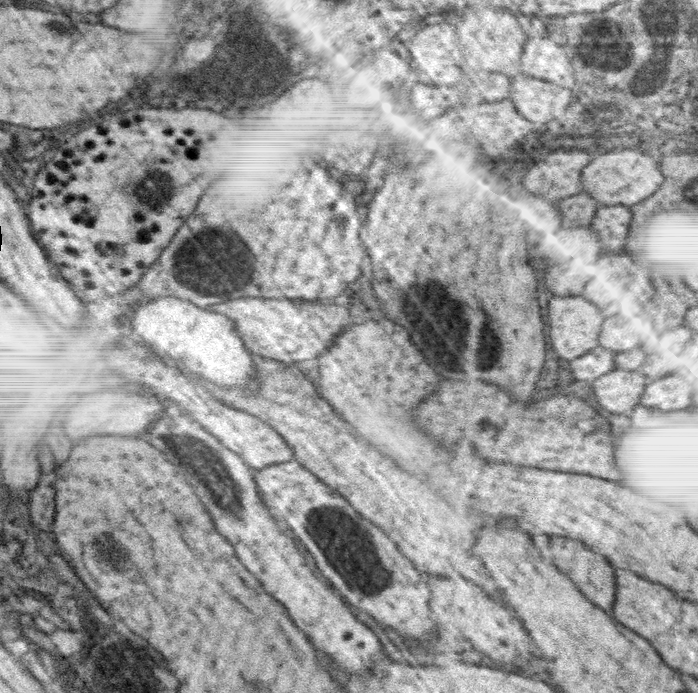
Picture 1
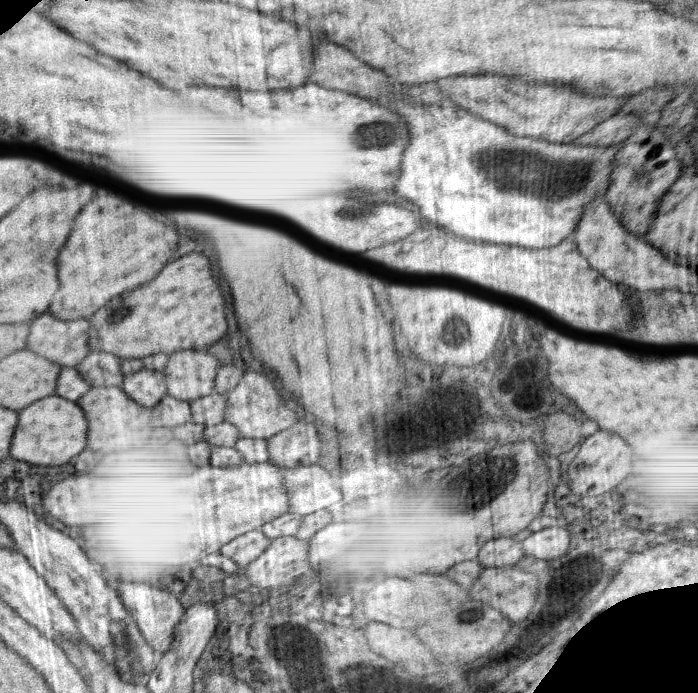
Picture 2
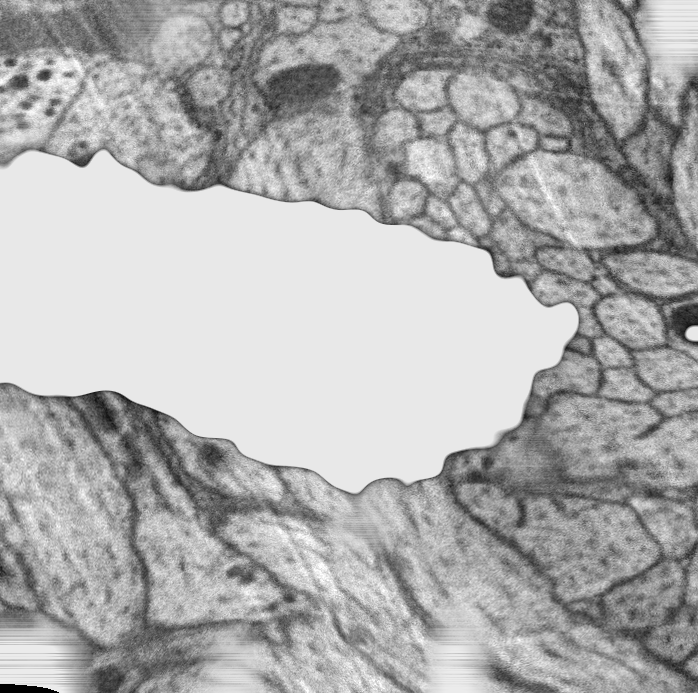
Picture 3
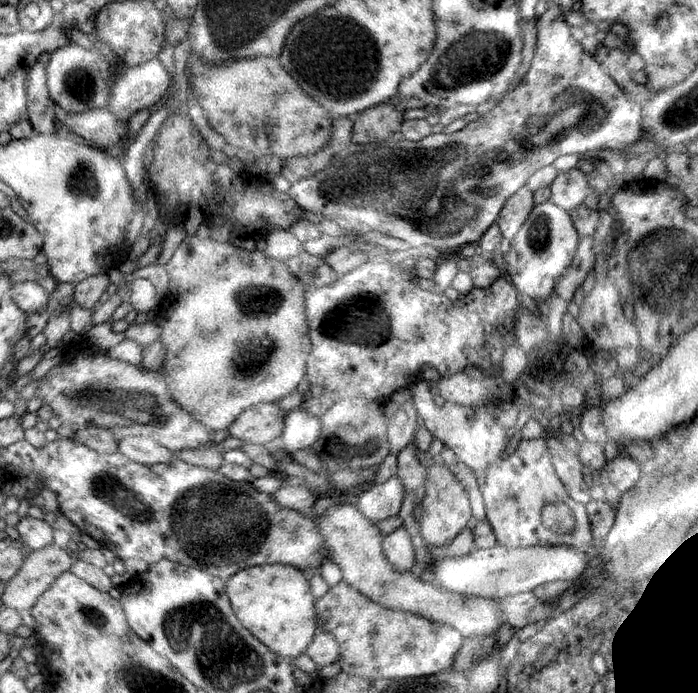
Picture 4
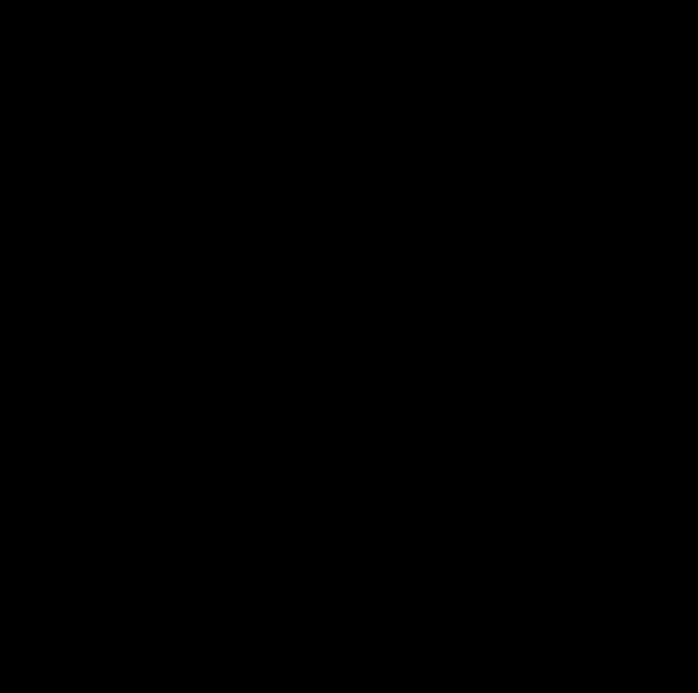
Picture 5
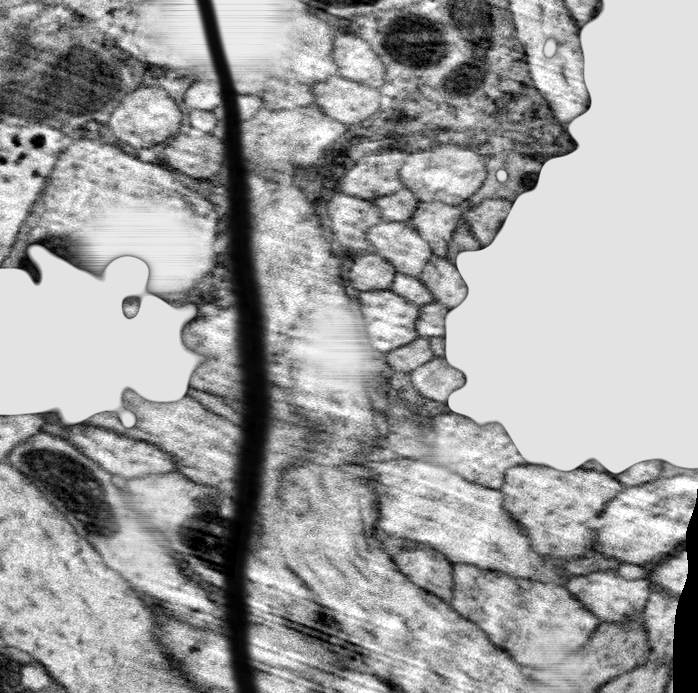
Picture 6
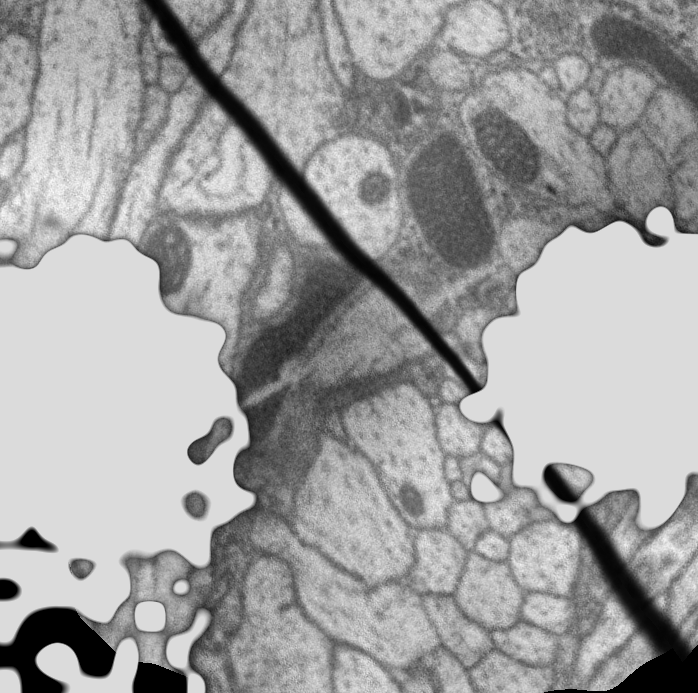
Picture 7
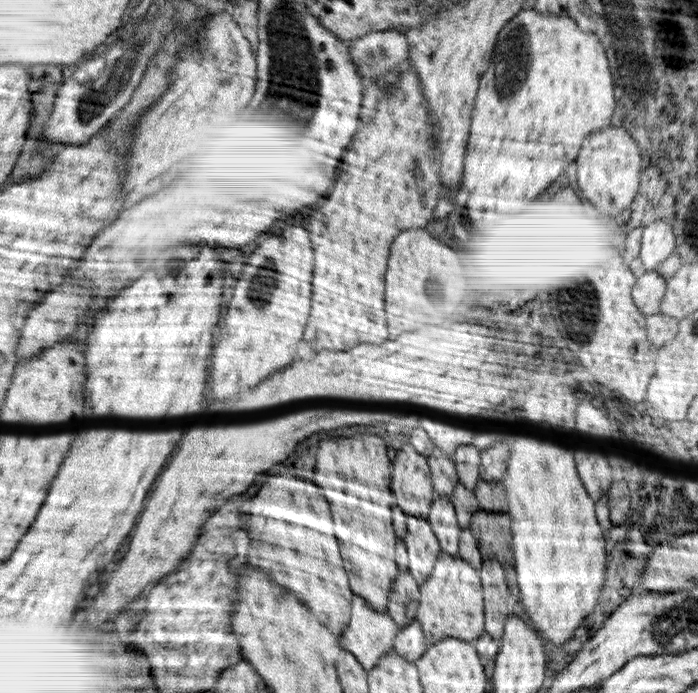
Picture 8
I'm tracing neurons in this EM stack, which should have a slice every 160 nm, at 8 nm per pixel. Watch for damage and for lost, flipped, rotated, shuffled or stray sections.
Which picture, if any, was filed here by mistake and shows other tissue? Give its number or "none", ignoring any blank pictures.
4

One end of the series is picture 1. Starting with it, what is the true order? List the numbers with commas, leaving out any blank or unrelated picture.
1, 6, 3, 8, 2, 7

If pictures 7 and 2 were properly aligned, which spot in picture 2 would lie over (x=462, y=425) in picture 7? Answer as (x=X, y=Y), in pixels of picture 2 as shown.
(x=195, y=373)

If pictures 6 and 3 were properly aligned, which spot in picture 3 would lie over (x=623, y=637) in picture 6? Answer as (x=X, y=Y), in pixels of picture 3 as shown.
(x=681, y=560)

